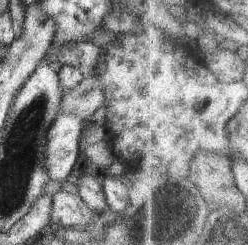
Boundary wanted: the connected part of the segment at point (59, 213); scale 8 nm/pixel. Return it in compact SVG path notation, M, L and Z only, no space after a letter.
M64 190L56 192L52 196L52 216L50 218L53 227L84 229L94 222L98 215L78 196Z

